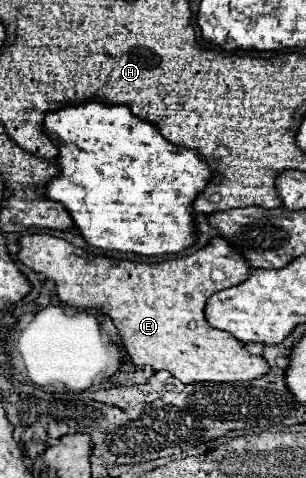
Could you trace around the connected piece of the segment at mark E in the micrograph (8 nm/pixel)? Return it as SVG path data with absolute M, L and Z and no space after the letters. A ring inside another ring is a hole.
M33 233L33 235L23 235L19 239L17 259L29 269L33 269L35 273L43 273L47 279L51 279L57 285L57 295L65 305L79 307L79 309L99 309L105 315L109 315L121 333L121 341L127 355L139 367L151 365L155 371L165 369L183 383L249 381L269 371L267 361L263 357L247 353L233 335L213 329L205 321L203 307L207 299L215 291L245 281L251 271L247 261L235 249L231 249L231 245L221 237L213 237L205 247L185 257L177 257L163 263L139 263L127 259L111 259L103 255L90 254L88 257L88 253L86 255L81 253L81 249L67 243L65 239L57 239L45 233Z

